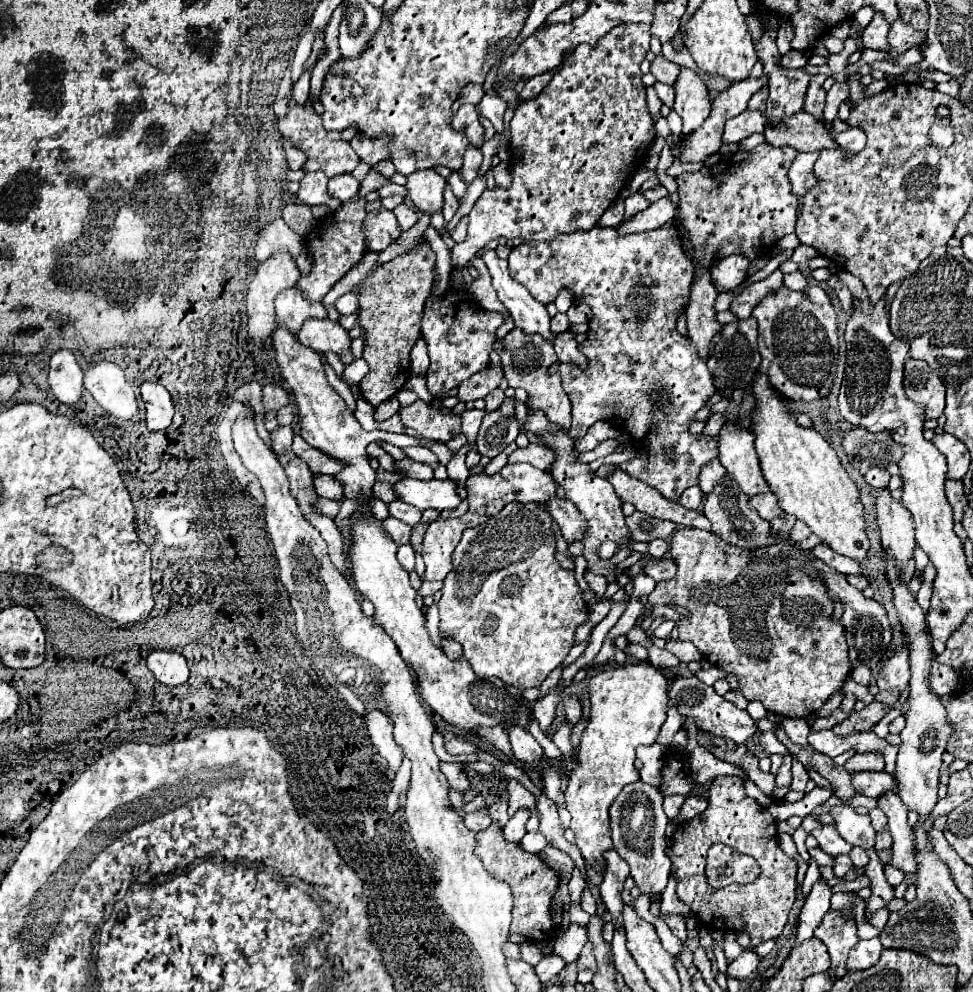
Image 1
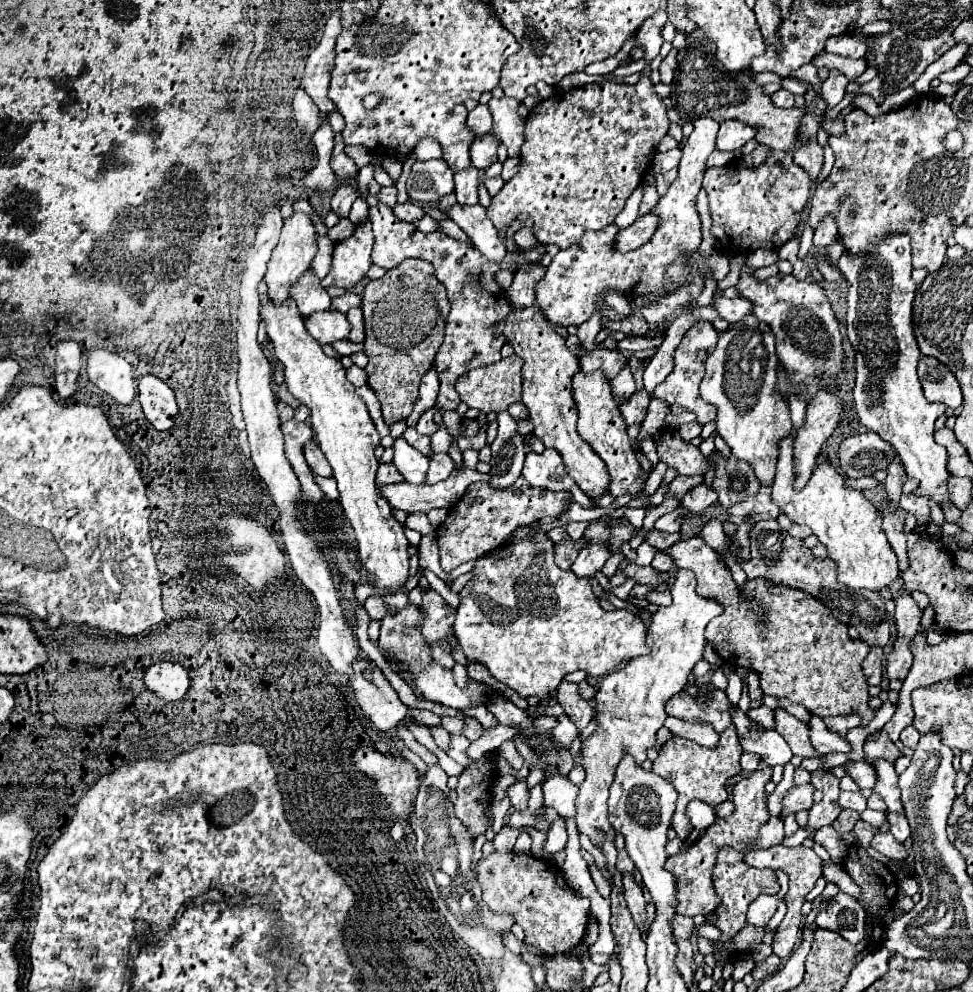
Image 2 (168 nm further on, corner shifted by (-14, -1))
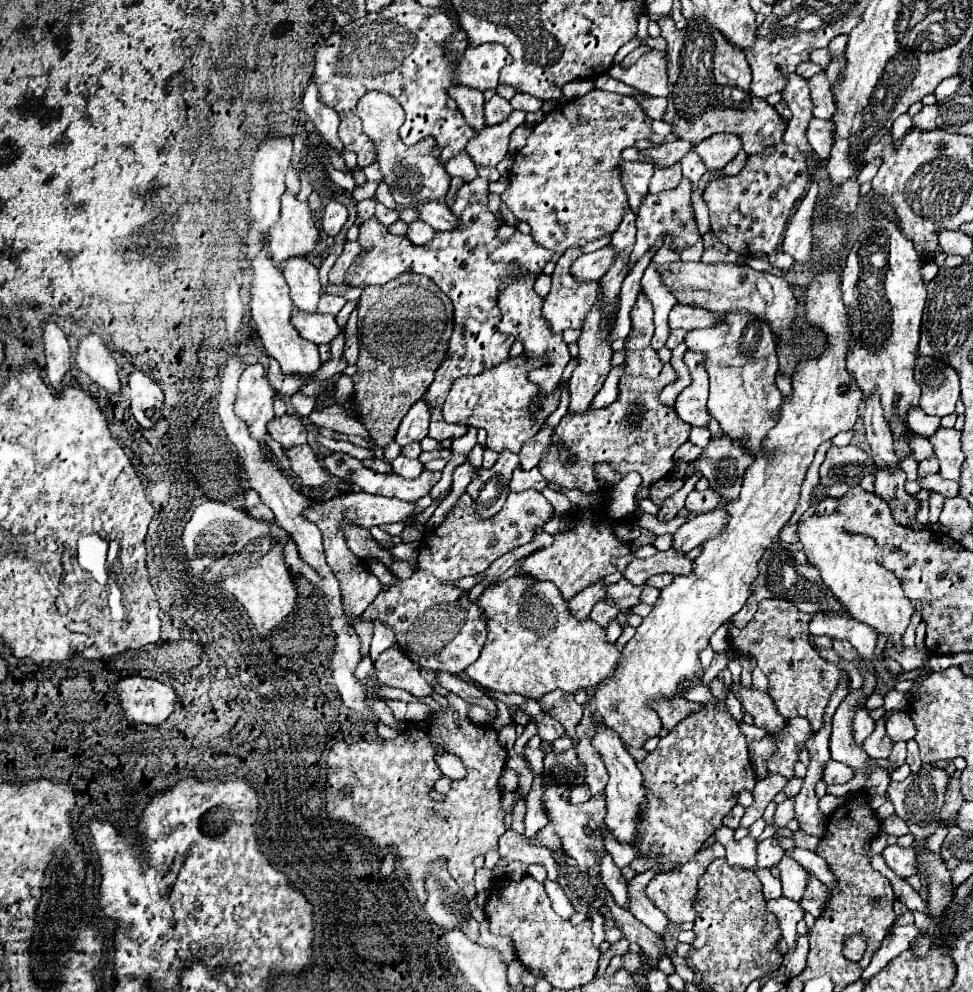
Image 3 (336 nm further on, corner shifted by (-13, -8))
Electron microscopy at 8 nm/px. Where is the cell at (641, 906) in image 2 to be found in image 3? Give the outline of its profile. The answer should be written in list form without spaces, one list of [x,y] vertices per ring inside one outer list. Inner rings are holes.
[[[603,852],[599,856],[599,872],[601,872],[601,880],[605,884],[605,888],[613,894],[615,902],[621,906],[621,908],[627,908],[625,902],[627,902],[627,882],[621,874],[621,870],[613,864],[613,858]]]

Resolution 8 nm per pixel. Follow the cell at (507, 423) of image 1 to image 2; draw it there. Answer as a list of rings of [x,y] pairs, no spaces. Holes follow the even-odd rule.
[[[498,415],[498,435],[492,441],[492,487],[506,489],[518,479],[524,465],[524,449],[522,449],[522,435],[518,433],[518,423],[508,415]]]

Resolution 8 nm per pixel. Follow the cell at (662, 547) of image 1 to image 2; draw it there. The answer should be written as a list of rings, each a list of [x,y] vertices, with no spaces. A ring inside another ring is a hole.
[[[656,551],[656,557],[652,561],[652,567],[656,567],[658,571],[674,571],[674,561],[666,551]]]

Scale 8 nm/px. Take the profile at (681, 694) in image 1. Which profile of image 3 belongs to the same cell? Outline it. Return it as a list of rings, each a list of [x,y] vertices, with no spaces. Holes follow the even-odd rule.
[[[683,696],[661,698],[661,700],[649,700],[647,706],[657,712],[657,716],[661,718],[663,728],[667,728],[667,730],[675,728],[681,718],[685,718],[687,714],[697,712],[697,710],[701,708],[697,702],[689,702],[689,700],[685,700]]]

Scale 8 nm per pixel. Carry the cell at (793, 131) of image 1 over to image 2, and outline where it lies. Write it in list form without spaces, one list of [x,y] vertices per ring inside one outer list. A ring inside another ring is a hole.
[[[696,31],[688,35],[688,45],[678,51],[678,69],[676,77],[672,81],[672,105],[676,113],[684,121],[692,121],[696,117],[710,117],[718,123],[726,119],[738,119],[758,129],[756,141],[764,143],[772,149],[782,151],[794,151],[798,149],[798,127],[802,127],[804,111],[800,107],[792,109],[778,109],[772,105],[770,97],[762,91],[760,85],[752,81],[750,71],[730,73],[726,71],[716,59],[714,59],[714,45],[704,39],[702,31]]]

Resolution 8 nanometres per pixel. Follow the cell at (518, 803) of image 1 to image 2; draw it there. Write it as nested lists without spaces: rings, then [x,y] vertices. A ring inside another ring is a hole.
[[[513,739],[502,743],[498,749],[498,755],[506,758],[515,769],[521,768],[523,764],[523,757],[518,753]]]

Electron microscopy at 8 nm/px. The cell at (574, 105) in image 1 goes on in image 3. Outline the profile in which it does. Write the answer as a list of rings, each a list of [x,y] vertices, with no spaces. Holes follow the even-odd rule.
[[[591,90],[581,98],[559,104],[533,128],[525,148],[517,152],[509,176],[509,188],[501,194],[501,200],[509,206],[517,220],[529,222],[531,236],[539,246],[557,254],[613,234],[613,230],[617,230],[617,222],[621,222],[621,214],[627,210],[627,198],[617,170],[621,150],[633,146],[641,138],[649,138],[651,122],[653,120],[645,116],[635,98],[603,90]]]

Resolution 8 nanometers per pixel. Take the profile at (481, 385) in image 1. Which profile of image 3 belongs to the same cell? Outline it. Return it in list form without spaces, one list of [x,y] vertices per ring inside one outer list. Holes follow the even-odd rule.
[[[515,356],[509,362],[503,362],[495,366],[493,370],[487,370],[485,374],[479,374],[477,378],[459,378],[453,384],[453,390],[449,392],[445,404],[443,404],[443,418],[449,424],[465,424],[473,428],[485,428],[487,432],[487,448],[501,452],[511,450],[519,452],[521,444],[529,438],[533,438],[545,418],[553,414],[559,406],[561,388],[557,386],[551,394],[545,394],[541,400],[541,406],[537,412],[531,412],[531,402],[537,394],[541,394],[541,388],[533,384],[527,374],[529,370],[545,366],[545,358],[529,358],[529,356]]]

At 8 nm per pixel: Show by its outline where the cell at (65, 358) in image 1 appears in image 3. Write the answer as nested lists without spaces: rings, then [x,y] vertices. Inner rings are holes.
[[[43,322],[43,348],[47,358],[47,378],[55,390],[63,388],[63,378],[69,372],[69,344],[63,330],[55,322]]]

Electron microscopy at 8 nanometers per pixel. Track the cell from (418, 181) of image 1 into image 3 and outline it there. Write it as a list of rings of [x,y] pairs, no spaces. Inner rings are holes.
[[[367,92],[357,104],[357,114],[363,120],[363,132],[375,144],[377,164],[383,174],[383,182],[391,188],[391,194],[399,206],[415,208],[421,202],[445,198],[451,176],[447,174],[447,170],[439,162],[439,158],[433,154],[433,148],[437,146],[437,142],[433,138],[423,138],[415,146],[405,146],[401,142],[399,128],[403,124],[405,112],[393,96],[383,94],[383,92]]]

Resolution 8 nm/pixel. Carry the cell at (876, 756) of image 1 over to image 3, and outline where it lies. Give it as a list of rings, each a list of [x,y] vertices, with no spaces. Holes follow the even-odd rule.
[[[879,718],[875,722],[875,730],[871,736],[867,736],[867,740],[861,746],[869,756],[875,758],[887,758],[891,748],[893,748],[893,740],[887,736],[885,732],[885,718]]]

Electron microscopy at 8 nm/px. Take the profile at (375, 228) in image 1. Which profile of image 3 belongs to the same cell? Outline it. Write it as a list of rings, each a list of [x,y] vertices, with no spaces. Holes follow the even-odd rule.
[[[475,178],[471,182],[465,182],[457,194],[455,202],[449,206],[453,214],[457,214],[459,224],[449,232],[435,232],[433,240],[415,246],[405,236],[391,236],[387,228],[377,222],[375,218],[367,220],[359,228],[357,242],[361,244],[361,260],[353,262],[345,276],[347,286],[365,288],[371,284],[387,284],[401,272],[415,272],[429,276],[453,302],[455,308],[455,328],[449,342],[449,352],[445,362],[435,372],[435,380],[425,392],[425,402],[431,412],[431,424],[429,424],[429,438],[443,442],[445,438],[461,438],[467,434],[467,426],[453,426],[443,420],[441,406],[457,378],[463,376],[477,376],[505,360],[509,360],[511,344],[515,342],[513,336],[505,336],[497,330],[497,324],[501,320],[501,312],[497,308],[497,288],[507,276],[511,274],[513,266],[525,268],[525,270],[543,270],[545,264],[551,260],[553,252],[545,250],[543,246],[537,246],[533,242],[531,234],[515,232],[509,240],[501,240],[497,236],[499,222],[495,214],[487,206],[487,180]]]

